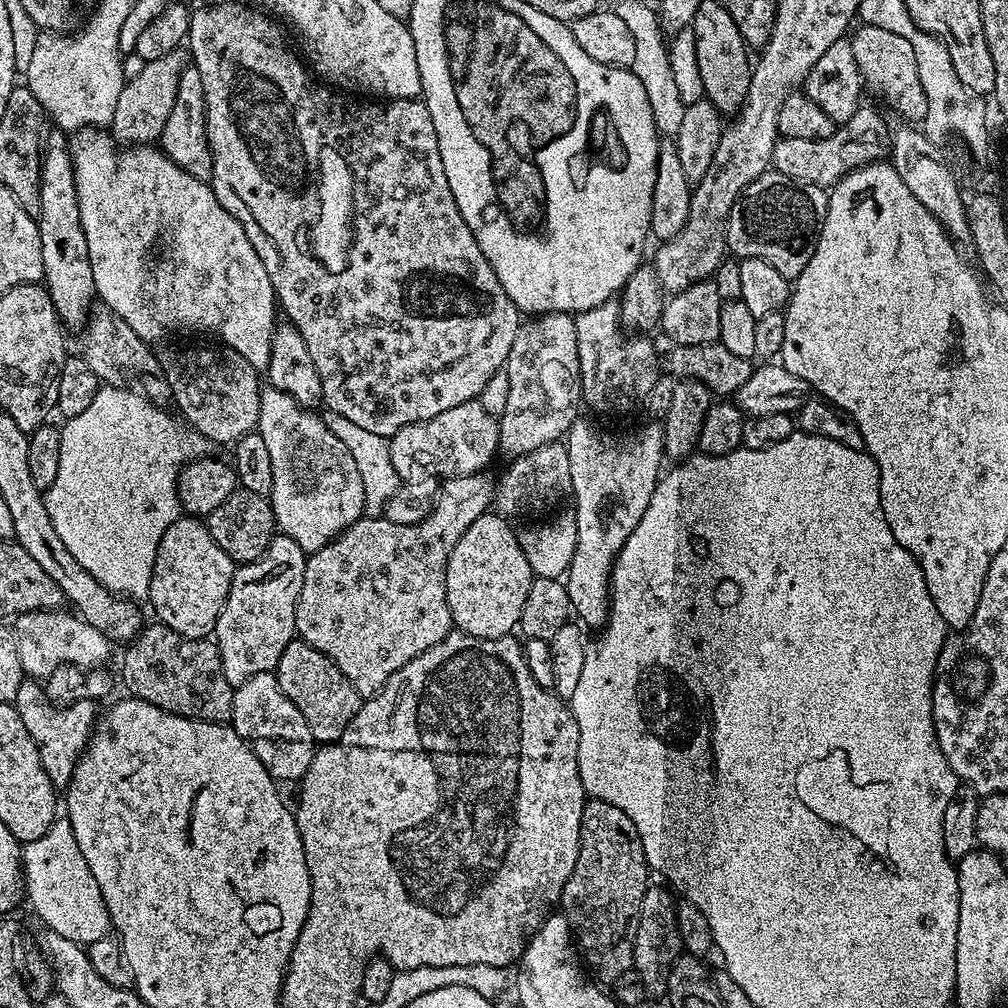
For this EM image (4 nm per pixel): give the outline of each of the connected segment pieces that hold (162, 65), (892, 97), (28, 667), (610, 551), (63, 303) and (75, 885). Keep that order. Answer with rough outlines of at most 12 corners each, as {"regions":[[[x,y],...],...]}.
{"regions":[[[184,50],[125,79],[110,125],[124,146],[159,141],[176,105]],[[864,24],[850,39],[865,85],[905,121],[926,92],[910,42]],[[68,610],[15,617],[22,670],[99,669],[107,636]],[[664,430],[566,437],[581,625],[608,622],[612,566],[665,463]],[[70,140],[40,158],[42,283],[61,325],[83,329],[96,296],[78,218]],[[67,818],[23,845],[43,927],[87,946],[109,935],[102,890]]]}

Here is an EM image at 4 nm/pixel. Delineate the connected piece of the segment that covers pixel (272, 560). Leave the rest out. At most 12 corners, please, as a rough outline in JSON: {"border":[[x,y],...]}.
{"border":[[302,546],[237,567],[214,633],[226,682],[275,672],[296,636]]}

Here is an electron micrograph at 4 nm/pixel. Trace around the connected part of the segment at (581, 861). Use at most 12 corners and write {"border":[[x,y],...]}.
{"border":[[589,799],[558,908],[583,963],[633,971],[648,859],[634,822]]}

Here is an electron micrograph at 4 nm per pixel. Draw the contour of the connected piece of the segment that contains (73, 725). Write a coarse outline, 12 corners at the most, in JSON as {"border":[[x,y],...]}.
{"border":[[39,683],[14,707],[42,770],[67,789],[98,719],[84,700],[61,706]]}

